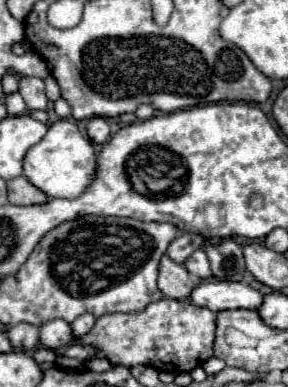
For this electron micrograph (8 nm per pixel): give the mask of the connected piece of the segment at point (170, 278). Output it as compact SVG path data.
M164 254L160 260L160 266L158 266L158 288L162 290L162 294L166 298L184 300L190 294L192 286L194 286L194 282L192 282L188 270L182 264L172 262Z

